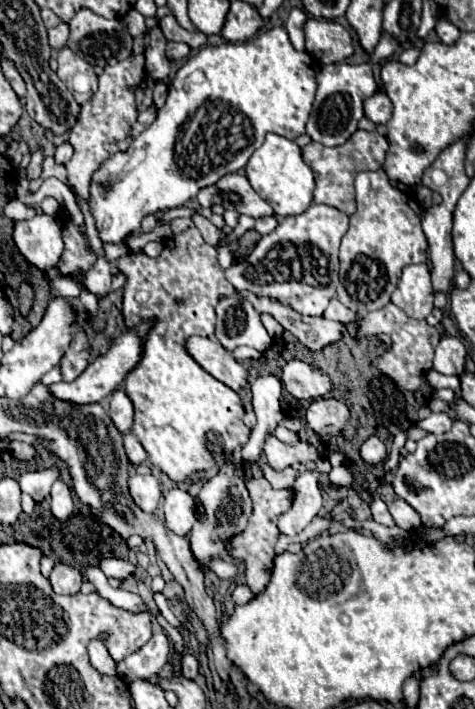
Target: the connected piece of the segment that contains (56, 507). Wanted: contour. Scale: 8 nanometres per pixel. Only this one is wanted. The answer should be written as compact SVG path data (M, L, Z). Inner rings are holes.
M55 481L51 489L51 511L59 521L65 521L71 513L75 513L71 489L63 481Z

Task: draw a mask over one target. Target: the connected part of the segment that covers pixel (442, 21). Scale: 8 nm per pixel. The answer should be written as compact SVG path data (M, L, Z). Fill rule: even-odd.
M439 17L435 31L443 43L453 43L453 39L457 39L457 35L459 35L459 29L447 17Z

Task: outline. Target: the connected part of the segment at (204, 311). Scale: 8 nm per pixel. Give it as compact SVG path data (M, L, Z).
M195 225L167 239L159 257L151 259L145 253L129 253L117 261L117 269L127 277L121 309L125 327L131 329L147 319L153 321L143 341L141 359L123 381L123 391L135 407L135 423L131 427L131 433L141 441L155 467L159 467L173 481L185 481L197 471L209 471L237 447L243 447L249 441L249 429L243 425L245 411L239 395L211 377L185 349L187 339L193 335L215 335L215 307L219 299L231 297L235 293L235 287L225 279L223 269L217 263L217 249L209 247L203 241Z

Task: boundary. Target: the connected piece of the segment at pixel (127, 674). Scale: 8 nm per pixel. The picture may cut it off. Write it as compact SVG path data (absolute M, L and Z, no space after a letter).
M157 633L151 637L151 641L147 645L143 645L139 651L131 653L129 657L125 657L123 661L117 663L117 671L119 677L125 683L133 683L133 681L151 681L155 679L163 665L169 661L169 641L163 633Z

